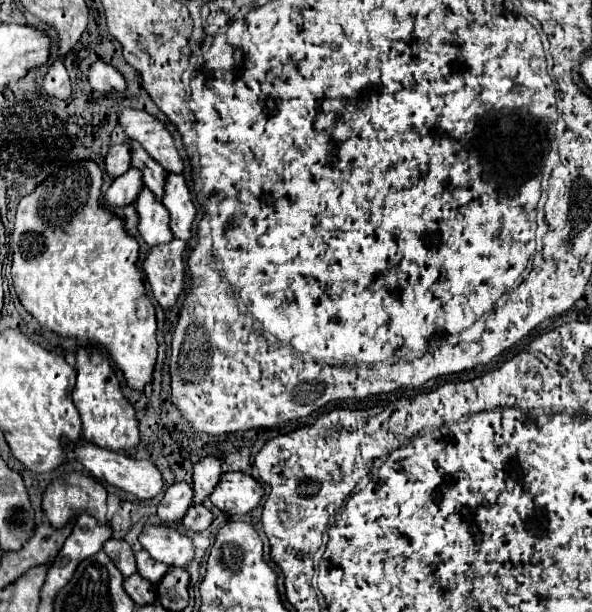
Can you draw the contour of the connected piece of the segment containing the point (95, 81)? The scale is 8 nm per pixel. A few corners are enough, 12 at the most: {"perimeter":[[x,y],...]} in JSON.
{"perimeter":[[105,61],[89,67],[91,89],[115,93],[125,89],[123,75]]}

